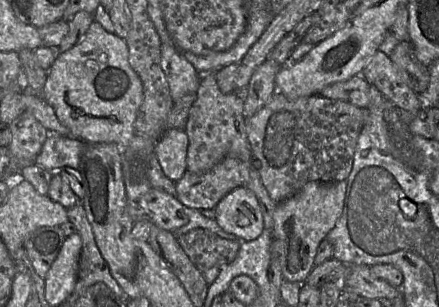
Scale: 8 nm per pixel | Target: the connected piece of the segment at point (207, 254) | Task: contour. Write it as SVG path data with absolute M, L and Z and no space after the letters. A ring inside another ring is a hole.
M203 228L190 230L176 239L191 262L202 273L210 268L221 268L233 262L241 244Z

